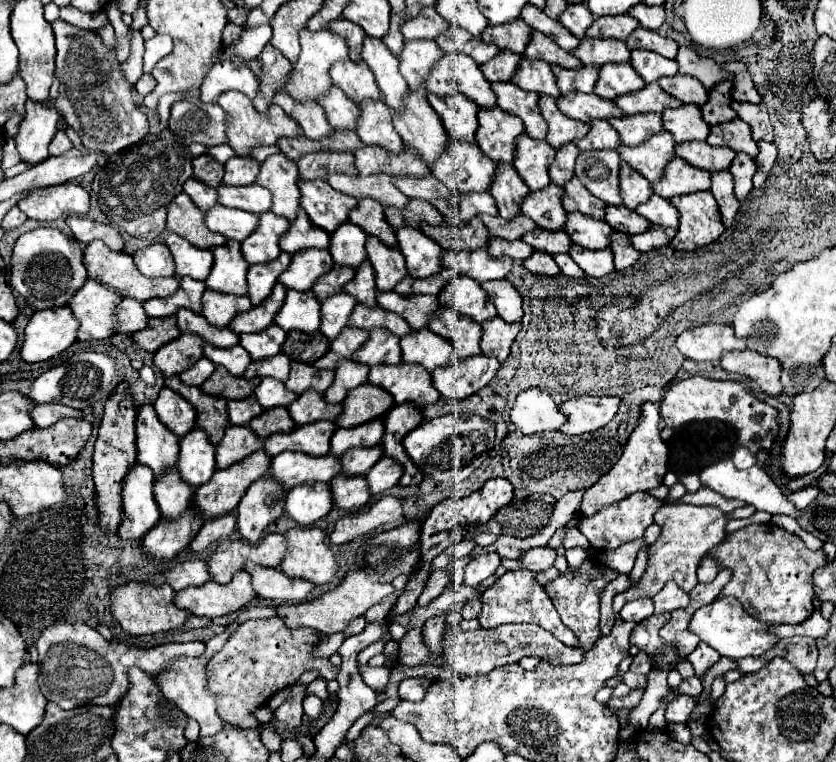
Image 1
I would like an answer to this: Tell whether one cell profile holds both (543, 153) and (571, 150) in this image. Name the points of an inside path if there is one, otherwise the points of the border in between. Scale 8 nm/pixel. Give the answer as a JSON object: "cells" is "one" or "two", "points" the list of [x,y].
{"cells":"two","points":[[551,183],[548,170],[550,169],[550,164],[552,164],[554,158],[556,157],[557,151]]}

